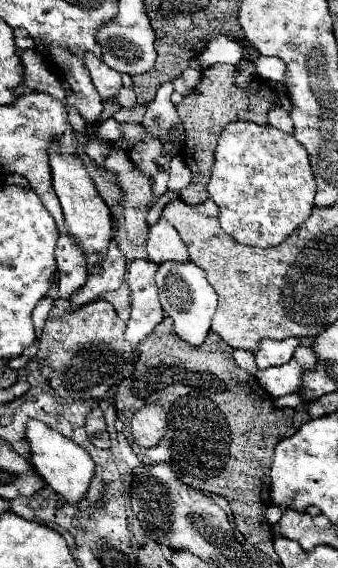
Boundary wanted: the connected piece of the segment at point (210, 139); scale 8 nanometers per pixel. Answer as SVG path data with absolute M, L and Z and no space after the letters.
M214 64L208 70L202 72L202 80L198 82L198 86L194 88L194 92L190 96L186 96L178 106L178 114L182 118L182 126L186 130L186 142L182 146L182 160L184 164L190 168L192 172L192 180L190 186L186 186L180 192L180 198L188 204L200 204L202 200L208 198L206 194L206 182L210 178L210 168L214 162L214 150L216 150L216 140L220 136L220 132L224 130L226 124L234 122L234 120L250 120L256 124L268 124L268 112L280 104L280 98L276 94L276 90L272 90L266 80L262 78L254 78L246 88L236 86L234 82L236 76L236 68L230 64Z

